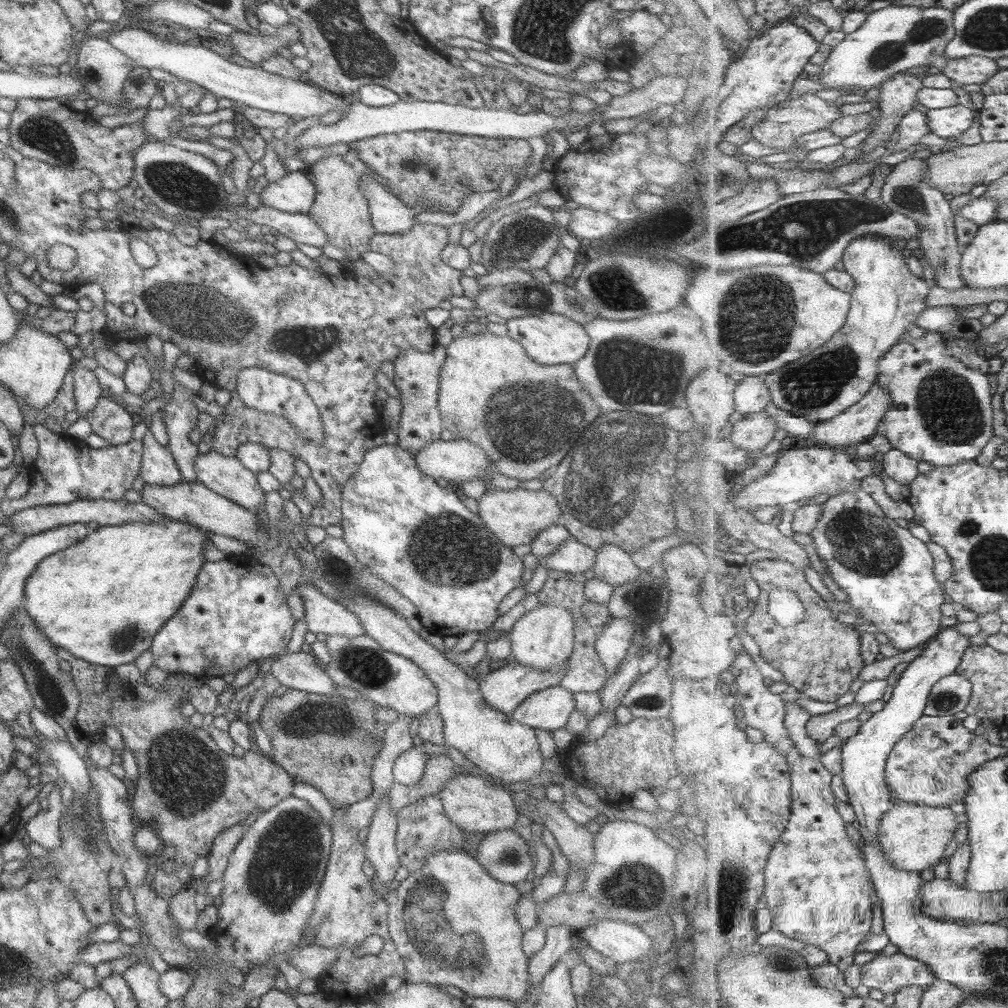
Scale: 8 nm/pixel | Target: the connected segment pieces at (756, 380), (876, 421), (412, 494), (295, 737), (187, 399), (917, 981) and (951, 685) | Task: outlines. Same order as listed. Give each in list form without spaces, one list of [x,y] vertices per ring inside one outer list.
[[[742,375],[739,377],[734,394],[736,417],[763,412],[773,404],[772,394],[765,381],[765,376]]]
[[[876,383],[868,395],[859,403],[849,407],[845,412],[831,420],[818,423],[809,437],[815,441],[815,445],[833,448],[841,447],[848,449],[851,444],[869,442],[872,437],[878,434],[878,426],[884,420],[884,416],[888,414],[888,410],[892,408],[891,404],[893,403],[891,401],[893,401],[891,394],[881,384]]]
[[[383,444],[366,450],[361,462],[358,464],[358,469],[345,481],[340,494],[341,522],[339,526],[342,528],[341,541],[349,547],[351,554],[359,564],[362,564],[373,576],[388,584],[397,594],[400,594],[416,608],[416,616],[423,628],[426,628],[431,634],[437,634],[437,636],[441,637],[458,637],[465,632],[485,631],[488,627],[491,627],[493,622],[497,620],[497,616],[499,616],[497,614],[497,604],[503,600],[503,596],[522,584],[520,576],[524,569],[521,559],[518,559],[511,549],[503,547],[495,539],[495,536],[485,528],[476,513],[463,506],[458,495],[458,490],[455,487],[438,484],[433,479],[423,476],[417,470],[414,456],[395,444]]]
[[[287,689],[277,697],[266,696],[257,721],[271,744],[272,756],[269,759],[283,768],[293,781],[306,783],[319,790],[332,809],[341,809],[363,801],[371,794],[372,763],[381,749],[383,730],[387,725],[373,719],[375,705],[365,697],[346,699],[339,695],[320,695]]]
[[[179,384],[173,386],[172,393],[162,410],[162,419],[168,438],[166,447],[171,453],[181,475],[181,483],[194,480],[193,463],[198,455],[196,445],[189,442],[187,433],[196,426],[197,408],[192,399],[197,397]]]
[[[901,952],[887,956],[881,954],[861,967],[861,983],[877,988],[884,995],[895,995],[906,986],[922,986],[926,989],[935,982],[931,967]]]
[[[952,674],[933,687],[929,704],[925,709],[927,716],[945,716],[965,711],[970,703],[973,683],[960,674]]]

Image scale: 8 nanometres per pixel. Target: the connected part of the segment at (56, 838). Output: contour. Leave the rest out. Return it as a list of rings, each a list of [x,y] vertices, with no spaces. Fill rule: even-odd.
[[[53,782],[53,788],[45,799],[47,800],[47,808],[39,811],[33,818],[29,818],[27,824],[21,827],[25,828],[25,834],[35,844],[39,844],[45,849],[53,849],[60,845],[60,830],[57,820],[61,817],[62,810],[56,782]]]

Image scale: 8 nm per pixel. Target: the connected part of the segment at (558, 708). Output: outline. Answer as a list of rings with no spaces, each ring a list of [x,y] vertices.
[[[557,684],[530,694],[510,715],[525,727],[551,734],[564,726],[573,709],[572,694]]]

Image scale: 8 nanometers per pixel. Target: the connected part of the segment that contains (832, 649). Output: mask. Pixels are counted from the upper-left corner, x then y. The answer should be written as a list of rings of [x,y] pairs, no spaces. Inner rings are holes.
[[[764,556],[750,568],[759,586],[759,600],[750,613],[757,620],[745,619],[744,629],[759,646],[760,656],[784,675],[787,684],[799,692],[806,693],[819,702],[837,702],[847,694],[863,670],[865,662],[861,656],[861,632],[853,625],[839,622],[837,612],[831,610],[828,602],[807,582],[803,569],[788,560]],[[776,588],[788,588],[797,593],[805,605],[802,621],[793,626],[781,626],[768,612],[770,594]]]

